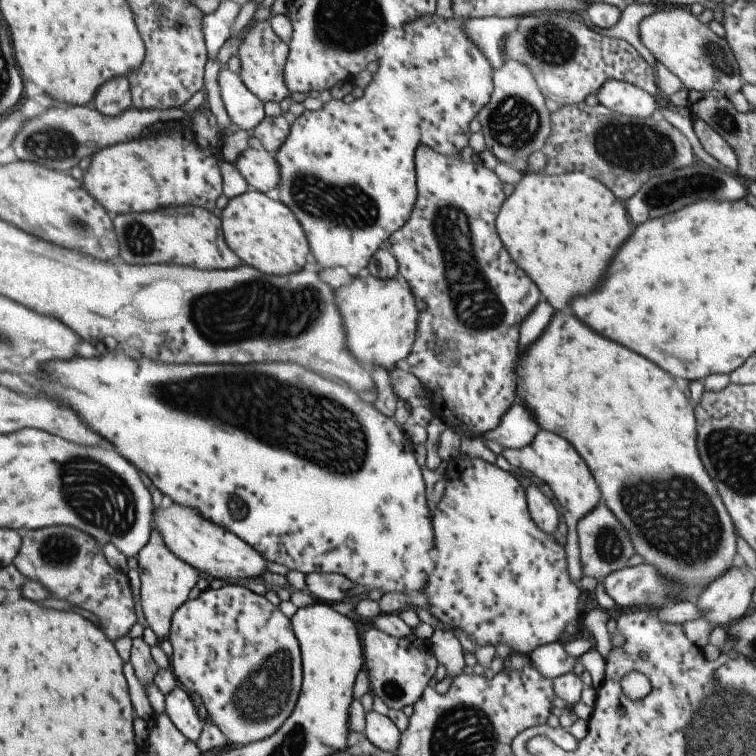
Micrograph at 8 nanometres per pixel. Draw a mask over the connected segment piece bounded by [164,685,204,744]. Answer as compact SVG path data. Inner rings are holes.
M179 685L164 696L164 714L187 741L197 744L204 721L198 716L198 709L193 706L189 694Z

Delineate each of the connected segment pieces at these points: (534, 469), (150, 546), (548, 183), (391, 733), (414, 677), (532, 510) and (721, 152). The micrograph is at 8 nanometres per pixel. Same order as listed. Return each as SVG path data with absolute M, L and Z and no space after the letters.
M539 429L533 440L519 450L505 448L500 453L513 468L527 472L542 480L554 494L562 510L564 524L567 528L566 543L564 546L567 576L573 583L582 578L581 564L579 562L579 546L577 543L576 528L579 520L594 510L601 501L601 496L595 480L587 470L585 462L572 448L571 444L558 434Z
M152 528L150 538L147 544L136 555L137 573L139 573L139 581L141 581L141 589L139 590L139 604L141 612L145 619L145 624L150 628L157 640L165 640L170 632L170 621L175 610L186 602L189 591L195 587L201 574L195 568L188 566L185 562L175 558L169 550L164 546L163 540L159 536L159 532Z
M579 170L554 176L540 171L522 174L511 194L504 198L495 216L494 228L509 258L531 278L531 282L535 282L543 298L553 308L567 308L573 298L591 294L591 290L595 290L615 250L631 234L627 220L623 201L595 178Z
M375 710L365 712L365 729L362 734L375 748L379 748L387 754L396 754L401 733L387 716L377 714Z
M373 628L363 634L362 662L370 685L369 692L389 710L399 710L415 704L438 666L426 640L414 636L394 638Z
M535 484L524 488L524 496L530 518L537 526L537 530L553 536L559 524L559 516L557 516L555 506L541 494Z
M696 119L692 130L700 142L702 149L719 162L719 166L727 171L737 172L738 162L732 148L724 138L715 132L706 122Z

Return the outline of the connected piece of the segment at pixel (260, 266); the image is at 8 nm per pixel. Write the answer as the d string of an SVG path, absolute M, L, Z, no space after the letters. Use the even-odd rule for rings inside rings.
M250 189L235 198L228 201L221 201L221 230L223 230L223 239L229 250L241 260L241 263L259 270L262 274L269 276L285 276L301 270L311 255L309 253L309 244L306 235L303 234L301 224L295 219L291 210L282 204L279 200L271 200L264 193Z

